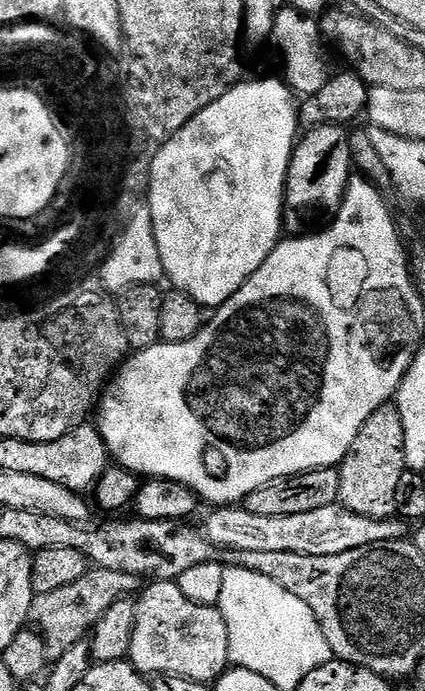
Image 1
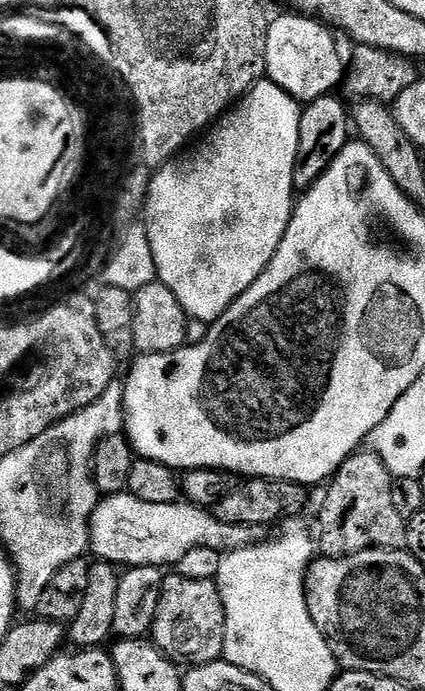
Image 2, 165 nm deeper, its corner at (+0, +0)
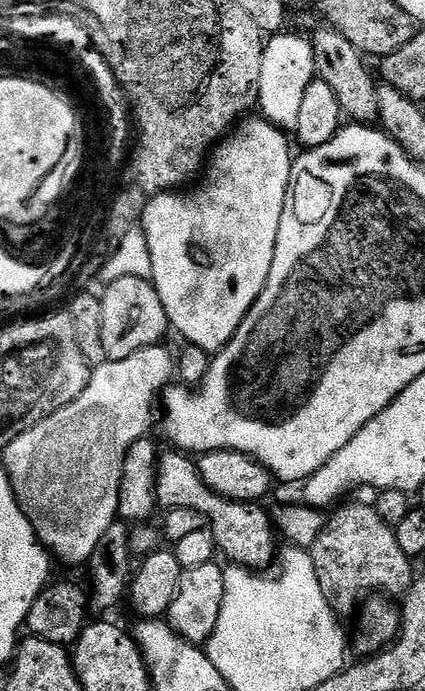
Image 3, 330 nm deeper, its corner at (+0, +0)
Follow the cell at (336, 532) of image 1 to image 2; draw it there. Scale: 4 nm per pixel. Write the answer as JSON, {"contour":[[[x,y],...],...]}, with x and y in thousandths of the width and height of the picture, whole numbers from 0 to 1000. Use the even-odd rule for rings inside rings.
{"contour":[[[299,709],[268,718],[245,718],[228,729],[207,761],[214,803],[226,803],[228,812],[294,823],[362,819],[386,825],[393,816],[395,821],[412,819],[419,808],[433,806],[447,796],[492,793],[525,802],[553,793],[584,793],[591,787],[614,786],[624,780],[621,773],[621,764],[522,757],[459,729],[334,726],[334,721]]]}

